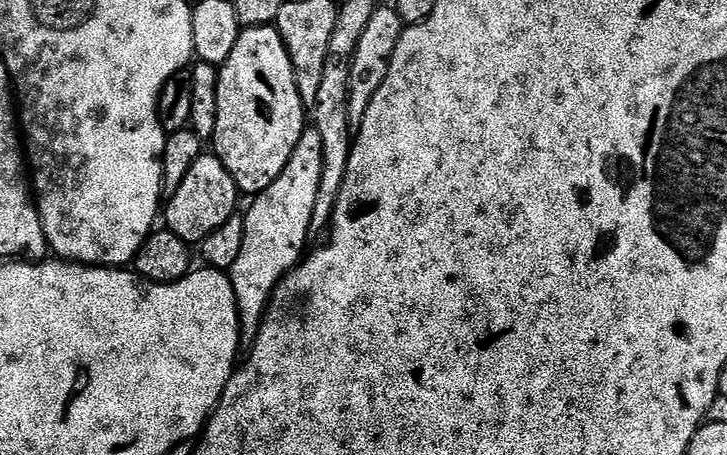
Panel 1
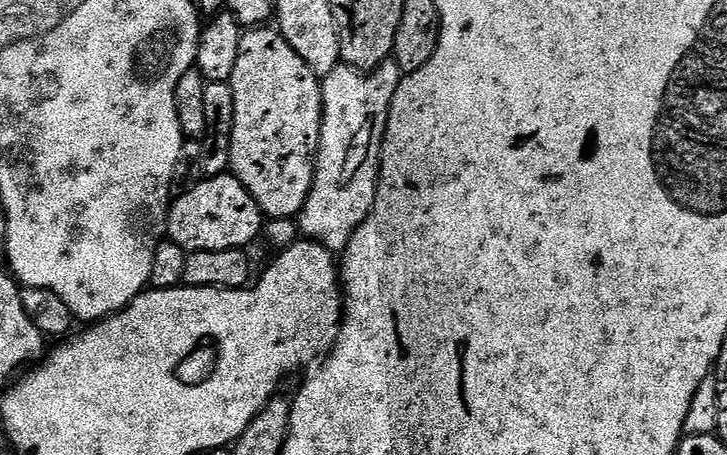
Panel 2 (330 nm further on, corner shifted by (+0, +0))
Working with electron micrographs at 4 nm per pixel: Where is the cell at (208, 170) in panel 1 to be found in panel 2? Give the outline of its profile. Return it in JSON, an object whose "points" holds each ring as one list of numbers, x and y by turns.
{"points":[[231,174,210,176,201,181,201,184,194,185,189,192,182,193,180,197,177,195,171,201,168,209,167,239,182,246,187,253,247,249,248,243,262,232,262,213,254,198,242,186,240,179]]}

